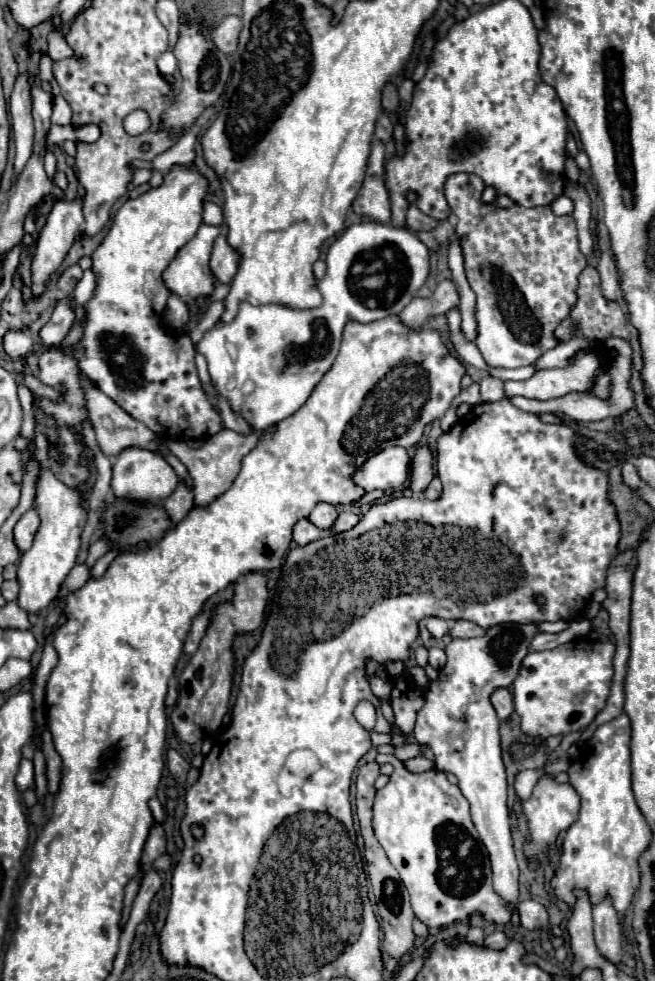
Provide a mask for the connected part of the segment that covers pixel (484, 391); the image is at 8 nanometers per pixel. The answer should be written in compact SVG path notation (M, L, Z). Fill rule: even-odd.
M487 376L485 380L481 380L480 394L482 401L495 402L505 398L505 390L503 390L503 380L501 378L493 378L493 376Z

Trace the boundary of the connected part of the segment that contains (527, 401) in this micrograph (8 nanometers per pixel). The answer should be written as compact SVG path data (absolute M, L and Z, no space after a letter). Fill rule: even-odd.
M571 392L563 398L557 400L547 400L547 402L539 402L539 400L531 400L531 398L523 398L523 396L513 396L509 398L517 408L521 408L523 412L533 412L533 414L543 414L543 412L553 412L553 414L563 414L571 420L577 422L591 422L591 420L603 420L603 418L617 418L617 416L605 416L605 402L607 400L599 400L593 394L585 392Z

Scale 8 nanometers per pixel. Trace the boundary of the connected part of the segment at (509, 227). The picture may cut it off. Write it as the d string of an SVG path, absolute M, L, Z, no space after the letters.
M451 174L445 180L445 198L457 214L457 238L463 246L465 274L471 290L477 294L477 348L485 362L493 368L513 369L533 364L547 350L555 348L555 328L569 318L577 302L577 276L587 266L587 258L579 250L577 226L573 216L555 216L549 206L499 208L497 204L483 204L481 192L485 184L475 174Z

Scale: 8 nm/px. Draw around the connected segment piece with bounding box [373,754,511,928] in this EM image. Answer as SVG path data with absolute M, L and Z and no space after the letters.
M378 754L376 762L380 765L393 764L395 772L391 774L389 784L377 790L373 806L373 832L375 838L379 838L379 844L383 846L389 862L399 870L405 888L409 890L415 916L427 928L445 928L453 922L465 920L471 914L479 914L483 920L493 924L507 924L511 920L511 910L491 886L489 854L471 822L469 802L461 794L459 786L451 784L439 770L413 774L403 766L401 760L390 754Z

